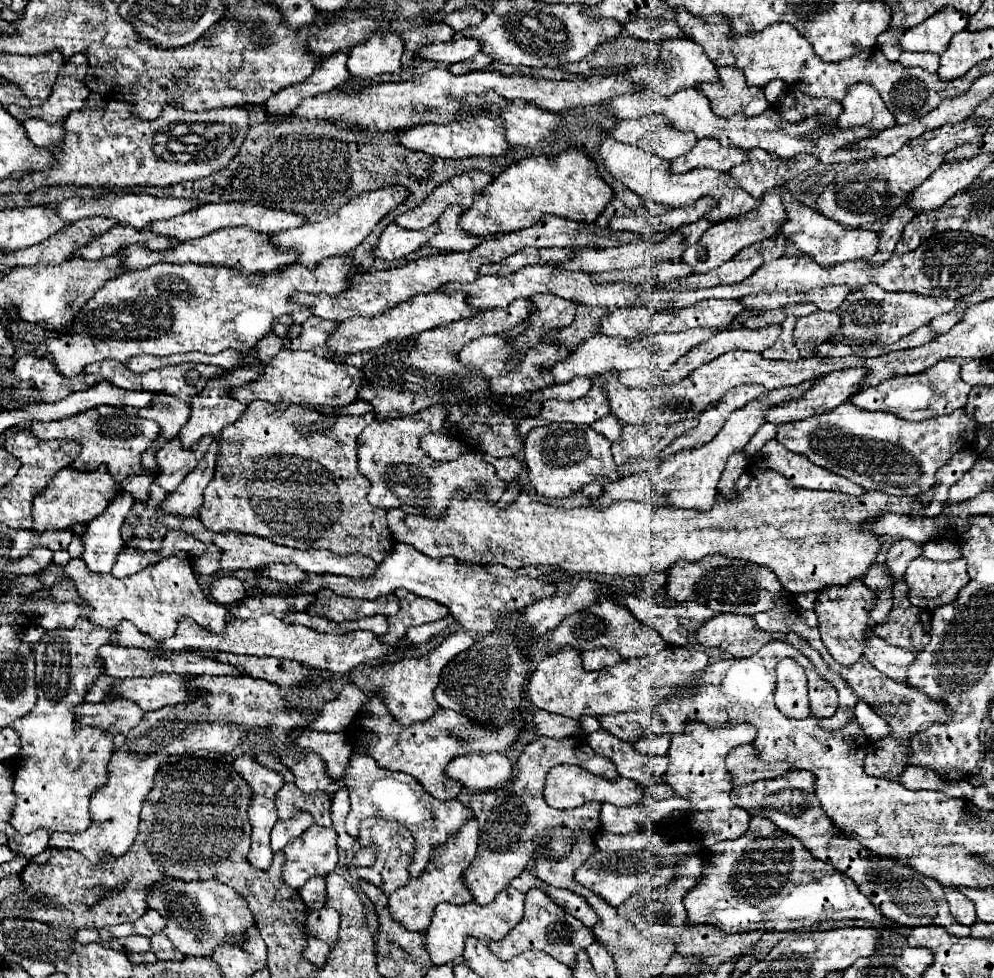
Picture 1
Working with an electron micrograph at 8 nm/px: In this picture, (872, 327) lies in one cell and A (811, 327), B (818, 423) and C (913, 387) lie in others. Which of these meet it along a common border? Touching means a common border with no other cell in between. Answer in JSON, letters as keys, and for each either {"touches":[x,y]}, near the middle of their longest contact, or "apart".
{"A":{"touches":[840,323]},"B":"apart","C":"apart"}

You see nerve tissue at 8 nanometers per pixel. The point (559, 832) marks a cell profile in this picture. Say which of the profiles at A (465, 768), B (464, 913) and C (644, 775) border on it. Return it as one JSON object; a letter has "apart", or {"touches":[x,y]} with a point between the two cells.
{"A":{"touches":[510,781]},"B":{"touches":[492,901]},"C":{"touches":[600,753]}}

